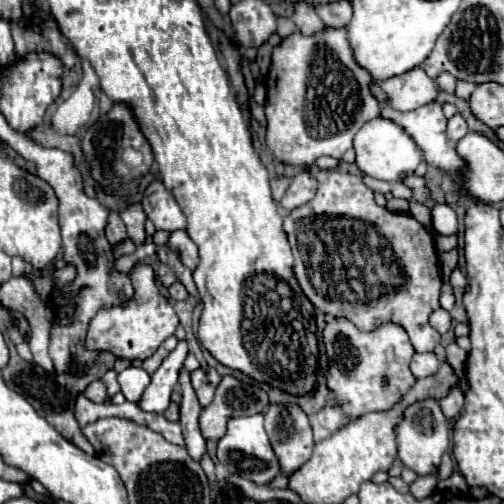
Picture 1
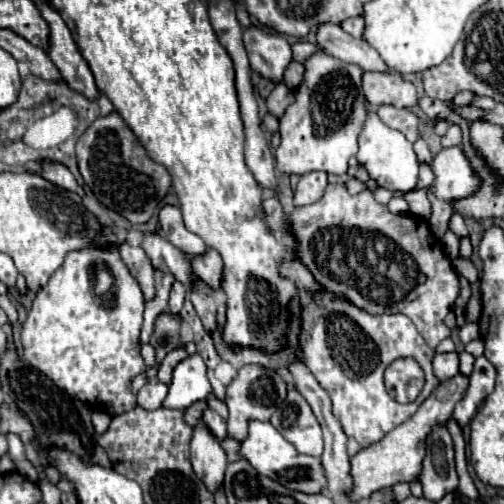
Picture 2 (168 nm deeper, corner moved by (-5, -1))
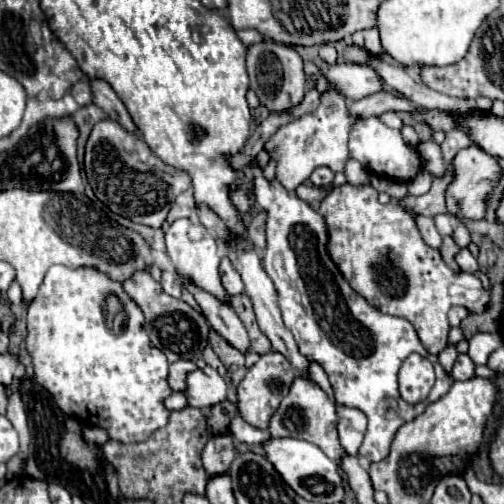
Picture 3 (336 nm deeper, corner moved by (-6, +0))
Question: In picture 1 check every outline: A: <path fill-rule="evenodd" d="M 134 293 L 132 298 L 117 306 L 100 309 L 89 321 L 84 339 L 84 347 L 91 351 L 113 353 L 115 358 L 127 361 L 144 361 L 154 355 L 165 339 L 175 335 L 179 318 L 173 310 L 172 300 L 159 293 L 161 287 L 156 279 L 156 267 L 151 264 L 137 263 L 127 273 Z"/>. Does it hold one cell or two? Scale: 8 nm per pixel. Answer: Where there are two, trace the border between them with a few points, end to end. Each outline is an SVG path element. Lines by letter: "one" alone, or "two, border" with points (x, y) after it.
A: one

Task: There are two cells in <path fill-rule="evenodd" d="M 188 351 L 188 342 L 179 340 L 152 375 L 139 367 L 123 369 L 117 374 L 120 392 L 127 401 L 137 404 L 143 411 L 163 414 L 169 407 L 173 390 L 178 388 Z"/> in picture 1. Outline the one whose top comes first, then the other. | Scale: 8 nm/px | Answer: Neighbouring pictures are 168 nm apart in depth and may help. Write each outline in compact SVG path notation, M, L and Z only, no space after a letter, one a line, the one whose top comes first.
M179 340L177 346L161 363L152 375L150 383L141 394L140 402L137 402L143 411L150 413L164 413L169 407L173 390L178 388L181 370L184 370L184 361L189 351L188 342Z
M131 366L117 374L117 382L125 399L137 404L150 383L150 375L142 368Z

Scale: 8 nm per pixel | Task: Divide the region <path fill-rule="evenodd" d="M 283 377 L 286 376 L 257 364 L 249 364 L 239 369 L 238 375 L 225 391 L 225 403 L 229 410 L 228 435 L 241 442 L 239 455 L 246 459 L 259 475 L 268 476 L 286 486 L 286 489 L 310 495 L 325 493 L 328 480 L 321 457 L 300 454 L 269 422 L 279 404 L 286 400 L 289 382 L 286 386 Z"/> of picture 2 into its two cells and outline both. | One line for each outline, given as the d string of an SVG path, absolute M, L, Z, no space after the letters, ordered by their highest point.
M249 364L239 369L238 375L228 384L225 391L225 403L229 410L227 430L230 437L242 443L248 437L248 427L253 420L271 420L279 404L286 400L289 382L286 386L283 377L286 376L257 364Z
M253 420L251 422L248 427L248 437L242 441L239 453L241 458L246 459L259 475L268 476L271 480L286 486L286 489L310 495L325 493L328 480L321 457L300 454L269 421Z

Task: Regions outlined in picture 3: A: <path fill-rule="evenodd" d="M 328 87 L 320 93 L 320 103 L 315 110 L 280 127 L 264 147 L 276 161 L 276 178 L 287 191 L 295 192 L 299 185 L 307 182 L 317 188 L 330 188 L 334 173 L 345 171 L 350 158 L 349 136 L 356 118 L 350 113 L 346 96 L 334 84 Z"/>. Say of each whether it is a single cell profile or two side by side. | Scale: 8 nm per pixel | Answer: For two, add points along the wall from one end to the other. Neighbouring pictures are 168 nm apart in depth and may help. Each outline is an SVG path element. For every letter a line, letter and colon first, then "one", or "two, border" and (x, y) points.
A: two, border (334, 172), (328, 166), (318, 166), (309, 175), (308, 181)

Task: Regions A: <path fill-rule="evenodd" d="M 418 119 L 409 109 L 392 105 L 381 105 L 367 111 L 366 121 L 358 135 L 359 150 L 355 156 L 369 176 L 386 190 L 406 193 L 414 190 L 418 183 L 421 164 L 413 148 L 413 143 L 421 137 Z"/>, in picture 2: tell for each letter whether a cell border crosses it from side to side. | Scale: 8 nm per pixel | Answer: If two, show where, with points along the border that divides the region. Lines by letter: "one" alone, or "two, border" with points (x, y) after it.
A: two, border (375, 108), (377, 115), (385, 123), (397, 129), (413, 142)

